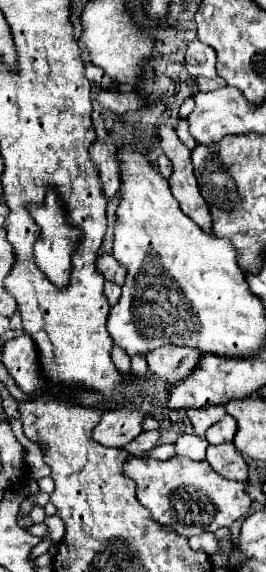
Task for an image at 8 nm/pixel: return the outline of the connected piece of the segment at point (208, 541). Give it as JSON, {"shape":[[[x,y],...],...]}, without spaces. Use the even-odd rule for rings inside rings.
{"shape":[[[203,532],[203,534],[197,534],[197,536],[191,536],[189,538],[189,546],[193,550],[203,550],[205,554],[213,554],[217,552],[217,538],[211,534],[211,532]]]}

